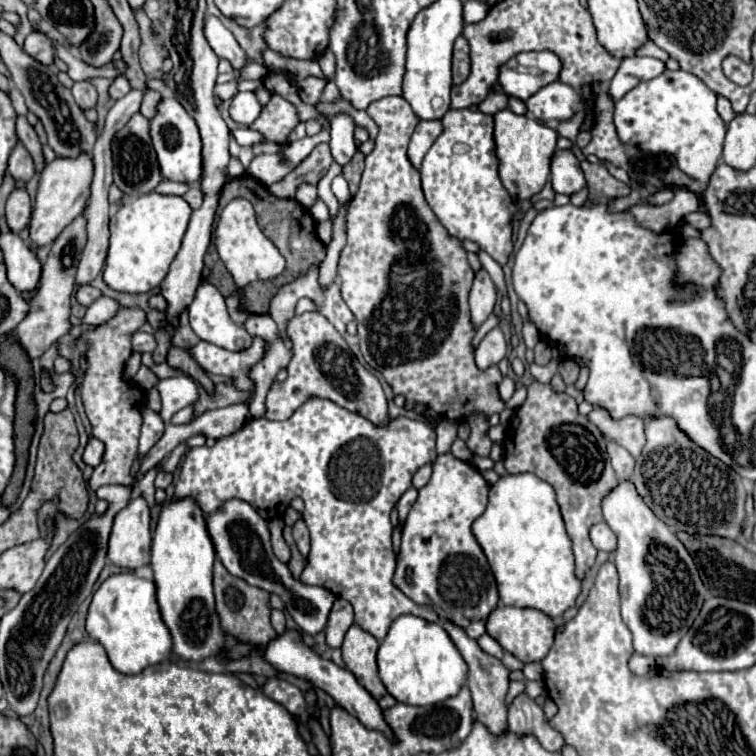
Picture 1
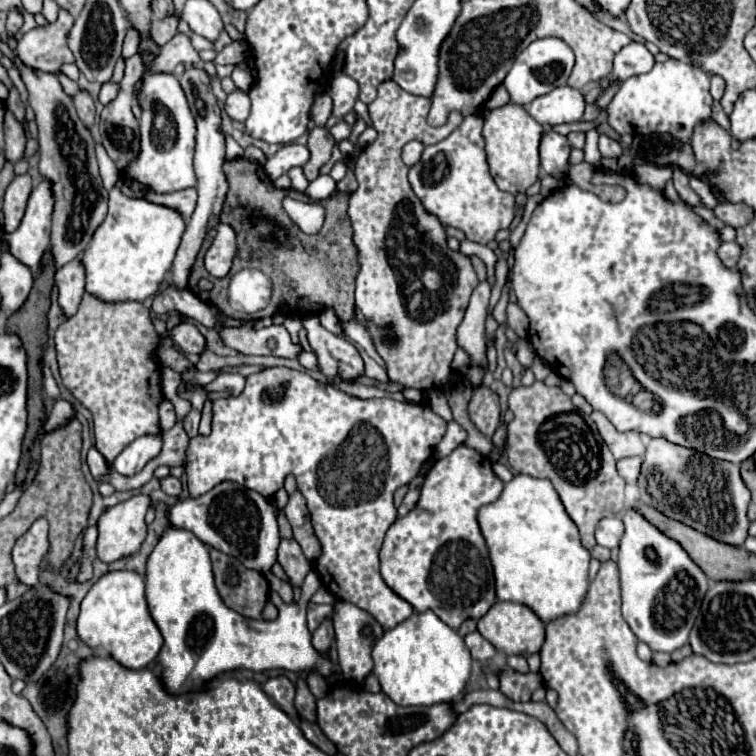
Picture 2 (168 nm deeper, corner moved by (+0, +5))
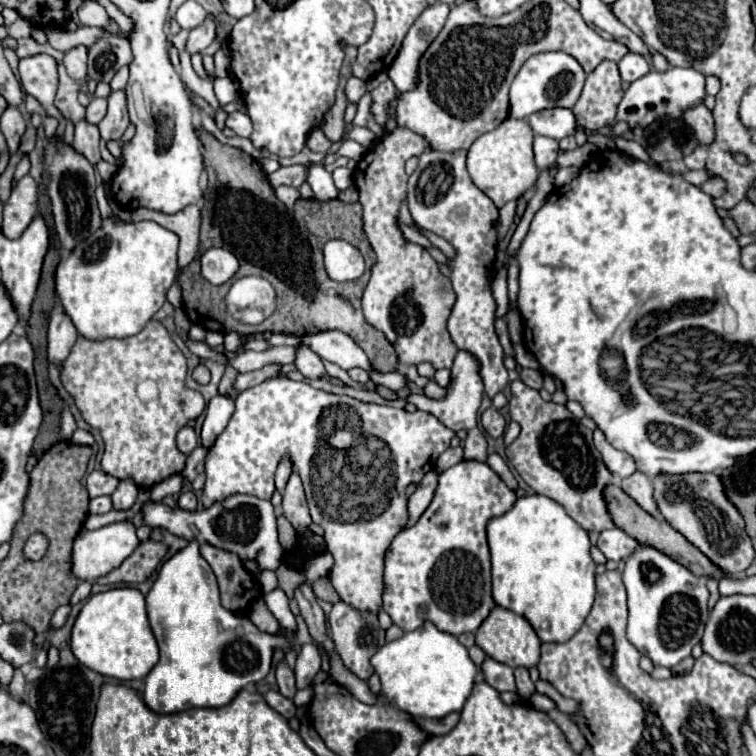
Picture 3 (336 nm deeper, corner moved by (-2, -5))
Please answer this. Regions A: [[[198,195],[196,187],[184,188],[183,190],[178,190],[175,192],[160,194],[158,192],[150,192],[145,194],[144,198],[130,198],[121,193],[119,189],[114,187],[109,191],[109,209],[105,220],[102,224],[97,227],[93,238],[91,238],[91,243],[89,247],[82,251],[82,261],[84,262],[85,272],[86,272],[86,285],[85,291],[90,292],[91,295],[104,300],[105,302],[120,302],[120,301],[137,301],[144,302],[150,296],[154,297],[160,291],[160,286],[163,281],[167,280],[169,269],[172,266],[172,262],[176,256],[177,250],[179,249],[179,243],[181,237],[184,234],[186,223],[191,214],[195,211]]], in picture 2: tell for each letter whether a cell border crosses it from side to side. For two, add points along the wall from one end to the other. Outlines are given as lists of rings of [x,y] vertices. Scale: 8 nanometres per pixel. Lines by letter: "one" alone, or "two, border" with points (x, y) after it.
A: two, border (144, 197), (150, 201), (174, 207), (186, 222)

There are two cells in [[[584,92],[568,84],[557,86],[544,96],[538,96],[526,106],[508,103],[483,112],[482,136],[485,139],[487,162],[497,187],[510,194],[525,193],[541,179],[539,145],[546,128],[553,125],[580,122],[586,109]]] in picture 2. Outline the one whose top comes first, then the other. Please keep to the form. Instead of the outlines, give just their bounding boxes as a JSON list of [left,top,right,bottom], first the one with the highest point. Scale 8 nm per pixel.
[[526,84,586,128],[482,102,546,195]]

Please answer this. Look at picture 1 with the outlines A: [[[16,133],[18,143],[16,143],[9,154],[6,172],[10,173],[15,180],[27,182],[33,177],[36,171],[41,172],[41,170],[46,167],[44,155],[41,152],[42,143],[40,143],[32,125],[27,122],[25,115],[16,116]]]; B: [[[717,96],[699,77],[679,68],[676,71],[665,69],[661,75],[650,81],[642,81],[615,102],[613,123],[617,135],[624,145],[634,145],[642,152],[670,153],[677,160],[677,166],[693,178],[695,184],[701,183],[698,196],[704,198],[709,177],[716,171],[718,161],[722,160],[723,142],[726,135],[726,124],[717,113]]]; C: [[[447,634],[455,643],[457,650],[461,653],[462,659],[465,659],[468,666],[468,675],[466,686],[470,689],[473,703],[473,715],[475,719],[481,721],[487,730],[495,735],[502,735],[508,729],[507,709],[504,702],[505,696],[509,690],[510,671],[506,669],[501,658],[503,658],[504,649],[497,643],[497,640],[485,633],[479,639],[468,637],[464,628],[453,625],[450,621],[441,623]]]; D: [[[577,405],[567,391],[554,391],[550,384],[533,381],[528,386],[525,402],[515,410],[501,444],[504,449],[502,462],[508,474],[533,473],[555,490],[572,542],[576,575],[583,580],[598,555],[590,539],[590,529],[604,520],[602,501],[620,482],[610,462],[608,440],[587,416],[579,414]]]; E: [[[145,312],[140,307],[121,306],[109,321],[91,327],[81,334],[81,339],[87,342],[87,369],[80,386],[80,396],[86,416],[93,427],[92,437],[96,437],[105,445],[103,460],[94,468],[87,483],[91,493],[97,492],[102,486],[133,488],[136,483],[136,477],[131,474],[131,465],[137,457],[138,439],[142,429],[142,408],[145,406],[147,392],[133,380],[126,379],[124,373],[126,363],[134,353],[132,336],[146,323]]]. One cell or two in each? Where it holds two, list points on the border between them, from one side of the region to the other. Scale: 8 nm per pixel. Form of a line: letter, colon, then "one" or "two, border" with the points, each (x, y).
A: two, border (18, 142), (23, 145), (32, 158), (36, 170)
B: one
C: two, border (476, 640), (486, 653), (499, 660)
D: one
E: one

